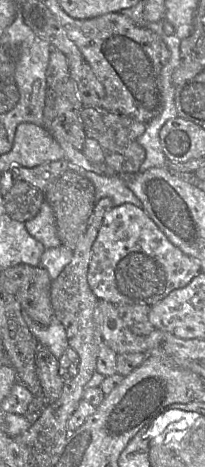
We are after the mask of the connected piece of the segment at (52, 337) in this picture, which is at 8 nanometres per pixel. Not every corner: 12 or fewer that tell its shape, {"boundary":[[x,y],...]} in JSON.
{"boundary":[[24,309],[22,317],[38,345],[57,359],[69,348],[56,317],[47,326]]}

